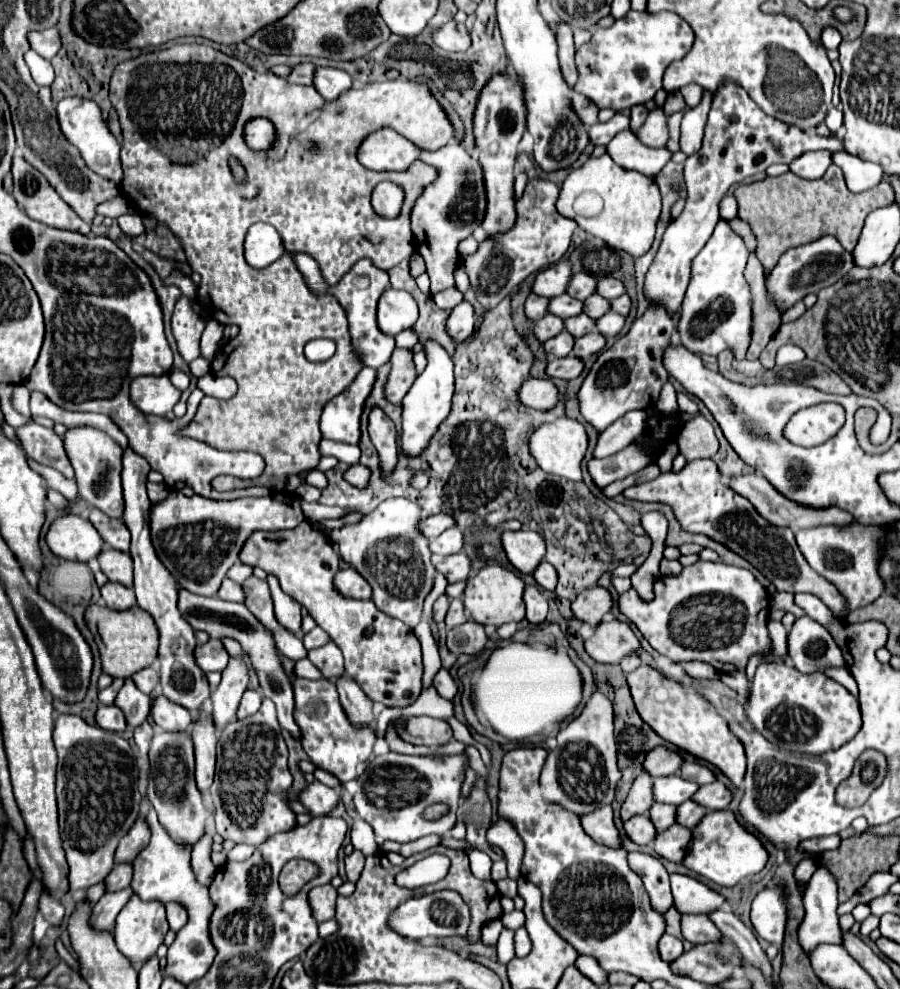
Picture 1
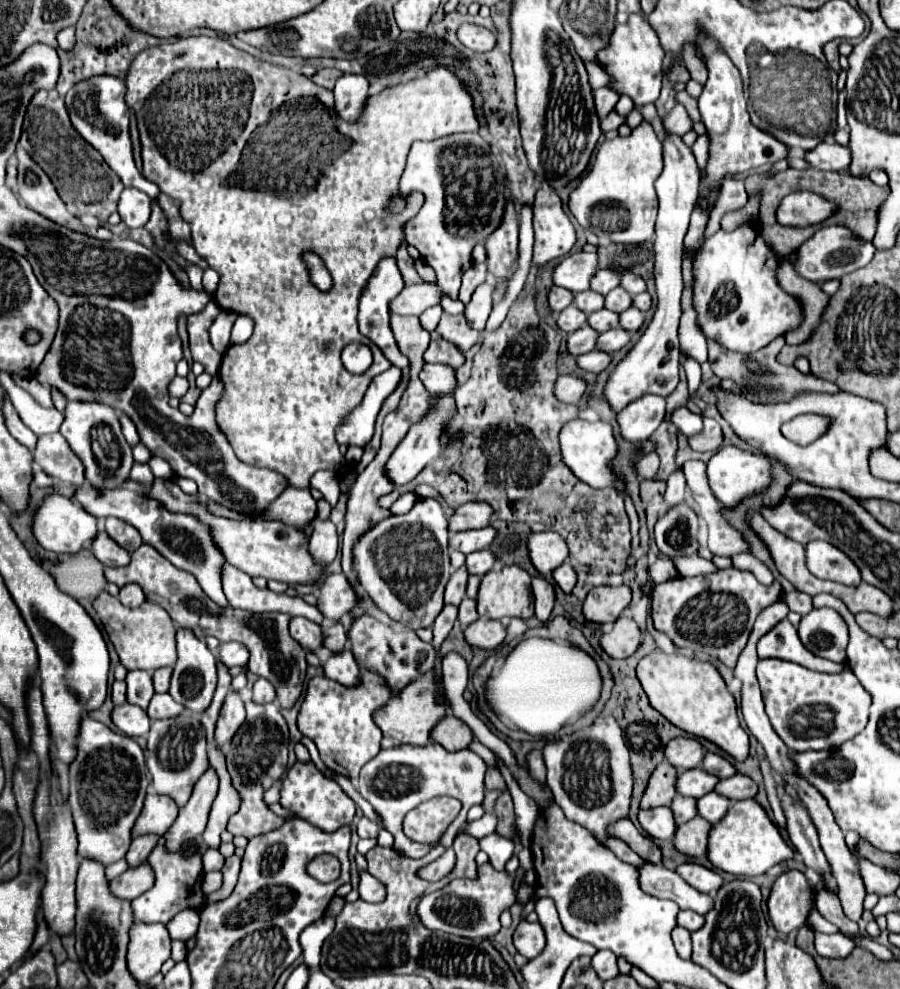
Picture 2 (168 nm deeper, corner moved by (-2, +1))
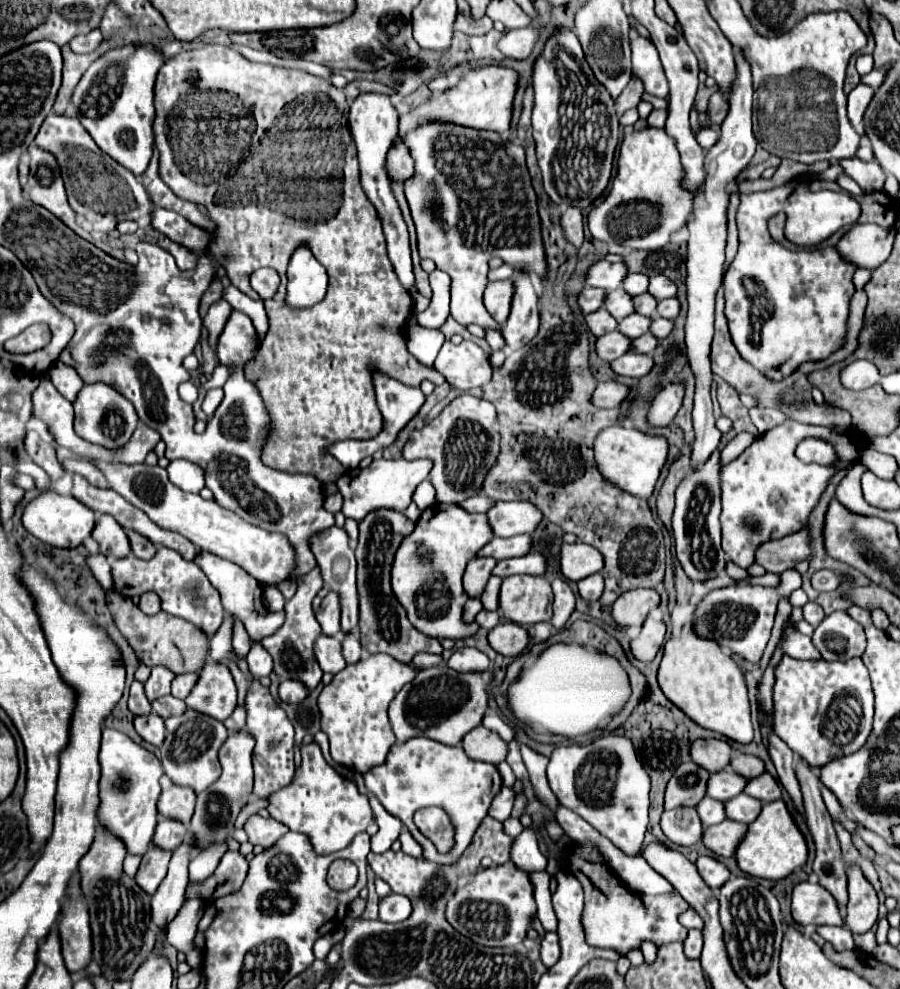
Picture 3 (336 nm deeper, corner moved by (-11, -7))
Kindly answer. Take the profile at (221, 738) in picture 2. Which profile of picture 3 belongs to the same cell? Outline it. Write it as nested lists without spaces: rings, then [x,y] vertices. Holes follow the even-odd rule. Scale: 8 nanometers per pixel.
[[[245,729],[229,731],[227,741],[219,749],[219,761],[221,761],[223,773],[211,787],[207,787],[207,791],[197,795],[195,815],[189,823],[189,833],[197,839],[197,849],[203,849],[215,841],[223,841],[227,835],[233,833],[233,823],[251,795],[251,775],[253,775],[251,751],[253,751],[253,743],[255,743],[253,735],[247,733]]]

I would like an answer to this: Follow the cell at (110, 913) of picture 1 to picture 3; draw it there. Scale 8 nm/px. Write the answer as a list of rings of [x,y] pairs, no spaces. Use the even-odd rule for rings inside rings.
[[[149,847],[147,853],[143,855],[141,867],[135,875],[135,883],[147,893],[153,895],[159,887],[159,883],[165,879],[167,875],[167,863],[171,859],[169,851],[159,851],[157,847]]]

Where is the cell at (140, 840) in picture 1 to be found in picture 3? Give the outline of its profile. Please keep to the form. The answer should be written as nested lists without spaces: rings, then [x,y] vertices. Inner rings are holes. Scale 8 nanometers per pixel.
[[[167,777],[161,779],[161,787],[163,787],[163,793],[157,803],[159,815],[167,819],[175,819],[183,825],[189,825],[195,809],[195,793],[191,789],[175,787]]]

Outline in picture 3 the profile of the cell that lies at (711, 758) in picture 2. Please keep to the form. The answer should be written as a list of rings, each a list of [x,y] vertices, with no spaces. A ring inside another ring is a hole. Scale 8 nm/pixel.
[[[739,755],[739,757],[731,759],[731,763],[729,763],[729,765],[731,765],[731,769],[733,769],[735,773],[743,775],[745,779],[759,777],[759,775],[765,771],[763,761],[761,761],[761,759],[757,759],[757,757],[753,757],[753,755]]]

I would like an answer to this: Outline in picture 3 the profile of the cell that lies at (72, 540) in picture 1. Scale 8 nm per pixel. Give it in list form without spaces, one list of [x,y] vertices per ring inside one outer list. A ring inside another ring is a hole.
[[[45,491],[39,497],[35,497],[25,507],[25,513],[23,513],[25,529],[31,535],[35,535],[39,541],[59,547],[59,549],[75,549],[83,545],[83,541],[91,537],[95,523],[97,523],[97,517],[89,507],[83,507],[83,503],[79,503],[75,497],[59,495],[55,491]]]

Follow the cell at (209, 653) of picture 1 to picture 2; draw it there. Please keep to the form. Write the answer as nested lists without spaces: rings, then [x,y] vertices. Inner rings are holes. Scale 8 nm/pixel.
[[[222,643],[220,645],[220,657],[228,667],[244,667],[250,659],[250,651],[246,651],[246,645],[242,643]]]

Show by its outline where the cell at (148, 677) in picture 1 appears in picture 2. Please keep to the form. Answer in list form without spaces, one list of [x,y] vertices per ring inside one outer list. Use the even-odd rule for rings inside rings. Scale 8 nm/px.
[[[162,667],[154,671],[154,689],[156,693],[166,693],[168,685],[170,685],[170,675],[172,675],[172,667]]]

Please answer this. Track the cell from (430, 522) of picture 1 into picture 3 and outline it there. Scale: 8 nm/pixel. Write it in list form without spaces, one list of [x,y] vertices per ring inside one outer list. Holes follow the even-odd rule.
[[[497,501],[487,511],[487,521],[495,537],[513,537],[519,533],[531,533],[539,525],[543,515],[525,501]]]

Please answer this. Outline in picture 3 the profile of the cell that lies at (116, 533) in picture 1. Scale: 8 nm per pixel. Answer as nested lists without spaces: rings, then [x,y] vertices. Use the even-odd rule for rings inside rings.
[[[127,531],[127,537],[131,541],[131,551],[133,551],[135,557],[151,559],[155,555],[155,545],[147,537],[139,535],[137,531]]]

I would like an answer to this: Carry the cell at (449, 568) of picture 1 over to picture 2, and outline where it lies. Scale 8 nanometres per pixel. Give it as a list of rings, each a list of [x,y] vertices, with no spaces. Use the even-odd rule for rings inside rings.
[[[484,549],[484,551],[476,551],[476,553],[470,553],[466,555],[466,567],[468,567],[468,573],[470,575],[486,575],[494,565],[498,563],[498,557],[490,551],[490,549]]]

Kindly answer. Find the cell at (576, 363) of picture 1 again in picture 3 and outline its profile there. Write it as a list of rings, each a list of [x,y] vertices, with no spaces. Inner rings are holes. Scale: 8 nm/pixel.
[[[625,353],[623,357],[611,361],[611,369],[615,375],[623,377],[643,377],[653,367],[653,359],[649,355],[639,353]]]

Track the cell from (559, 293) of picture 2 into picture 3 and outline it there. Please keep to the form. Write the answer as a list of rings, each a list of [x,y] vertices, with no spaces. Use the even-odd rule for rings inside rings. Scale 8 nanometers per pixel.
[[[585,287],[577,297],[577,305],[579,305],[581,313],[587,315],[591,311],[597,311],[603,305],[603,299],[605,299],[605,291],[599,291],[599,289],[593,289],[593,287]]]

